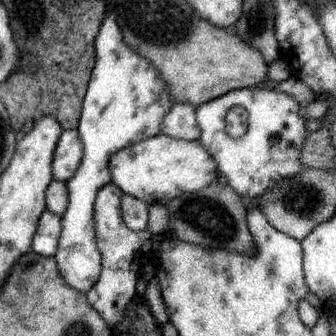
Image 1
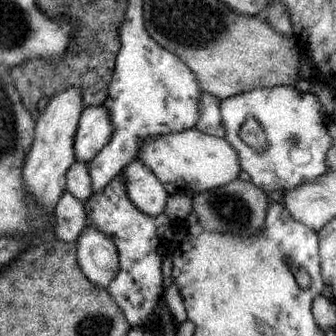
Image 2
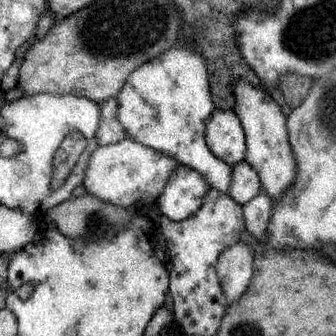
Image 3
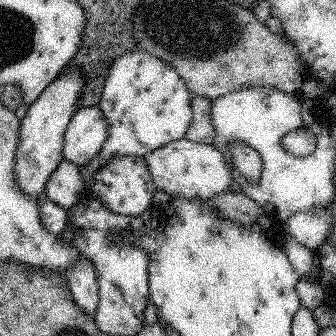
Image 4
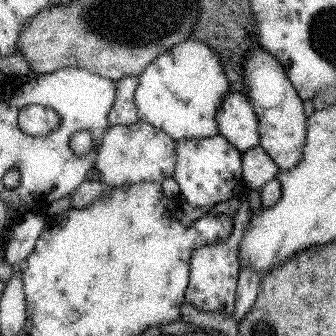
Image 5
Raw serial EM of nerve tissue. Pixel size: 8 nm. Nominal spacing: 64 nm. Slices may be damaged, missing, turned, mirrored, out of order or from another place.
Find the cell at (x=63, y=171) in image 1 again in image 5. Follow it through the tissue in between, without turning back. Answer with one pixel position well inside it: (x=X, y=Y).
(x=237, y=122)

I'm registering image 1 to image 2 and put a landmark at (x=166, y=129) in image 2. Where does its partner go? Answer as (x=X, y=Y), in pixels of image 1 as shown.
(x=141, y=142)

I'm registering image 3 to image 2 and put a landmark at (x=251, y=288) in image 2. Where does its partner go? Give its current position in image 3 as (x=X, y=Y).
(x=79, y=299)

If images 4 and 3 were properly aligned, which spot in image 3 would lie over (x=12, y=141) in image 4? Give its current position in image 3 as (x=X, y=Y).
(x=292, y=136)

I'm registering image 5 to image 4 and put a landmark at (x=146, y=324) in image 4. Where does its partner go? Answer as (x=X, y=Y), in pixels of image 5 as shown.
(x=191, y=315)

